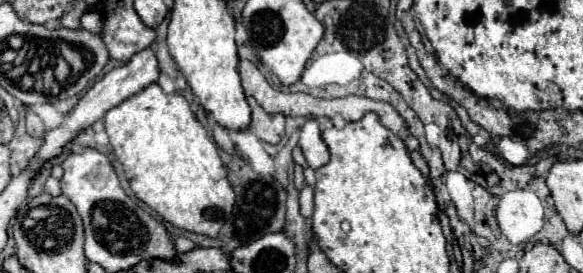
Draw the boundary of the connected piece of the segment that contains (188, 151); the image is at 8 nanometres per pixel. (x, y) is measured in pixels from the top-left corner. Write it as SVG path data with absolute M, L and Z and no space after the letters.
M152 83L152 85L148 85L146 89L142 89L140 93L128 97L126 101L122 101L118 107L110 109L104 116L103 122L105 133L95 133L97 139L96 151L100 151L100 153L104 153L104 155L108 157L108 161L110 161L110 165L114 167L116 177L118 177L120 187L124 189L124 193L126 193L128 197L132 195L132 201L136 201L136 197L138 197L138 199L144 201L148 207L152 207L156 213L160 213L164 221L168 221L168 223L172 223L172 225L176 225L176 227L180 227L180 229L194 231L194 233L202 233L202 235L206 235L206 237L216 237L218 231L220 231L220 227L224 225L224 223L222 223L222 217L224 217L224 221L226 221L226 219L230 217L230 213L232 213L232 207L234 207L234 191L232 191L232 187L230 187L230 183L228 183L226 169L224 169L224 165L222 165L222 161L220 161L216 143L208 137L206 129L196 121L192 109L190 109L190 105L188 105L188 101L186 101L180 93L166 95L166 93L160 89L158 83Z

